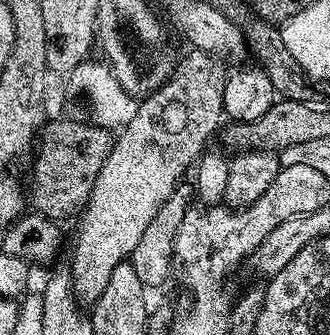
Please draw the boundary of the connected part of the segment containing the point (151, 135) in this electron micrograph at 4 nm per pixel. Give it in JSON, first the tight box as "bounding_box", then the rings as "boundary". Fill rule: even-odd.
{"bounding_box":[70,49,229,304],"boundary":[[[189,49],[187,53],[181,62],[179,59],[173,65],[170,77],[137,105],[134,120],[130,120],[115,135],[110,156],[106,156],[106,164],[102,164],[102,172],[98,172],[98,180],[94,180],[88,203],[79,215],[80,227],[76,230],[76,243],[72,246],[70,277],[76,301],[81,304],[91,304],[102,296],[114,268],[118,268],[120,262],[131,259],[142,232],[146,232],[150,220],[154,220],[154,212],[158,212],[158,208],[166,204],[170,192],[181,185],[183,178],[180,177],[195,167],[200,155],[205,153],[207,146],[204,145],[208,137],[216,129],[221,129],[220,121],[225,121],[222,95],[226,93],[229,67],[213,54],[194,49]]]}

